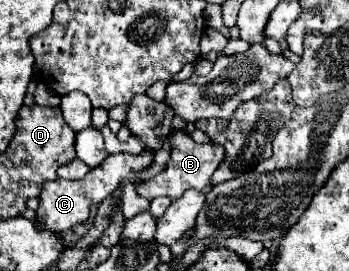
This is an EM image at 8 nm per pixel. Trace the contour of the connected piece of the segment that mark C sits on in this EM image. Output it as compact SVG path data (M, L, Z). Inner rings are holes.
M144 152L140 156L132 154L110 154L100 166L92 168L82 180L64 180L58 178L54 182L46 182L38 194L38 208L36 208L36 226L50 230L50 232L64 232L74 228L80 222L88 220L90 206L100 204L104 198L108 198L118 186L120 180L130 172L142 172L152 164L152 152Z

